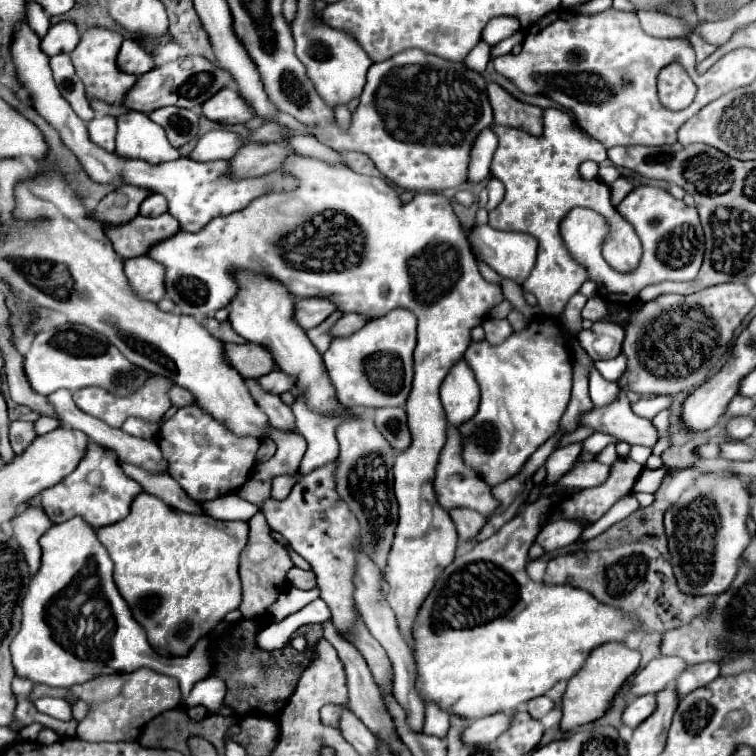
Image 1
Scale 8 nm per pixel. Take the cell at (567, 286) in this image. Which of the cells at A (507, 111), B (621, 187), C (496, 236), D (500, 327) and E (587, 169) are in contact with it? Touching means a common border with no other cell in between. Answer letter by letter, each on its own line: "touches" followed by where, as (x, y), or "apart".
A: touches (523, 130)
B: touches (610, 199)
C: touches (525, 233)
D: apart
E: touches (579, 172)

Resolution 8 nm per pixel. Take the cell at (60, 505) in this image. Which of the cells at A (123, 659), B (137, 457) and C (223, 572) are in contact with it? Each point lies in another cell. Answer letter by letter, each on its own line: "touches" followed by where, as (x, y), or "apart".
A: touches (80, 518)
B: touches (106, 447)
C: touches (125, 516)

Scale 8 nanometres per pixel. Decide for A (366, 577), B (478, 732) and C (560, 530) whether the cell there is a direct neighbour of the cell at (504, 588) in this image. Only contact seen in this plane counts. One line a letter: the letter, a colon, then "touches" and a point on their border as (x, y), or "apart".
A: touches (415, 673)
B: touches (490, 714)
C: touches (539, 532)

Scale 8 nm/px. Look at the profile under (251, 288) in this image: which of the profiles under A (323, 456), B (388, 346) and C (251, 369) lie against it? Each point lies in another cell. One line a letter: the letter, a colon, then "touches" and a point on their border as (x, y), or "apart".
A: touches (317, 412)
B: touches (333, 384)
C: touches (264, 348)

